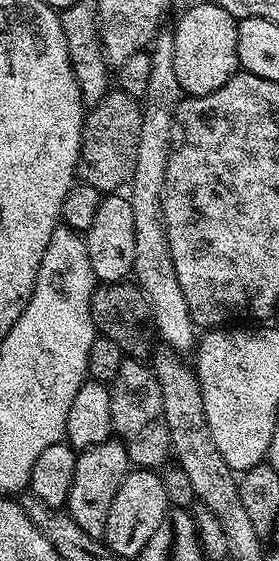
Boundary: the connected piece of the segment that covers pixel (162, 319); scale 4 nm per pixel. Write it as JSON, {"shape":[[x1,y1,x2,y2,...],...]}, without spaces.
{"shape":[[161,30,153,37,150,51,150,78,142,97,142,130,138,134,138,162,134,162,131,184,126,195,130,210,134,210,134,273,135,283,148,300,150,320,155,331,181,354,188,354,197,347,198,329,190,318,186,302,182,298,182,286,174,274,174,262,170,258,170,246,164,221,164,183,166,182,166,162,172,133,172,115,178,110,180,101,186,94,174,74,174,38,172,32]]}

